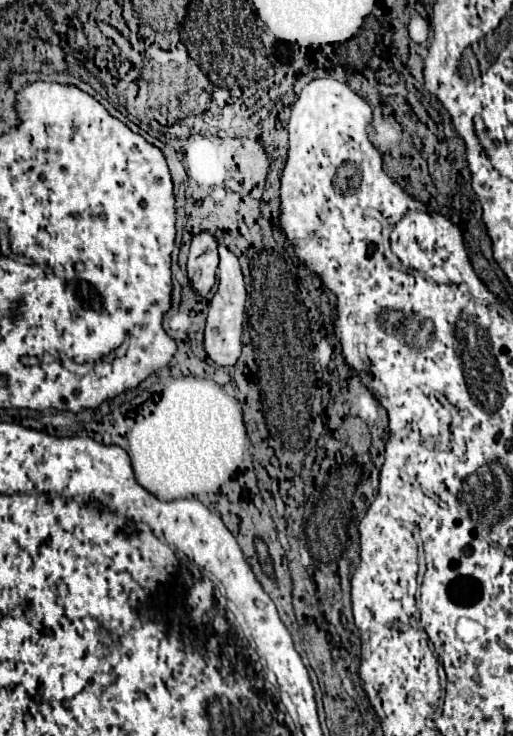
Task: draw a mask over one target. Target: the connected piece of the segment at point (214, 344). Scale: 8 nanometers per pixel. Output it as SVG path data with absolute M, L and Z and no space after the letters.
M220 244L218 248L220 252L220 268L218 268L218 290L210 302L210 310L208 310L208 322L206 322L206 334L204 334L204 348L208 352L208 356L222 364L222 366L234 366L240 350L242 350L242 334L245 322L245 302L246 288L242 282L242 272L240 272L240 262L234 256L234 252L230 252L226 246Z

